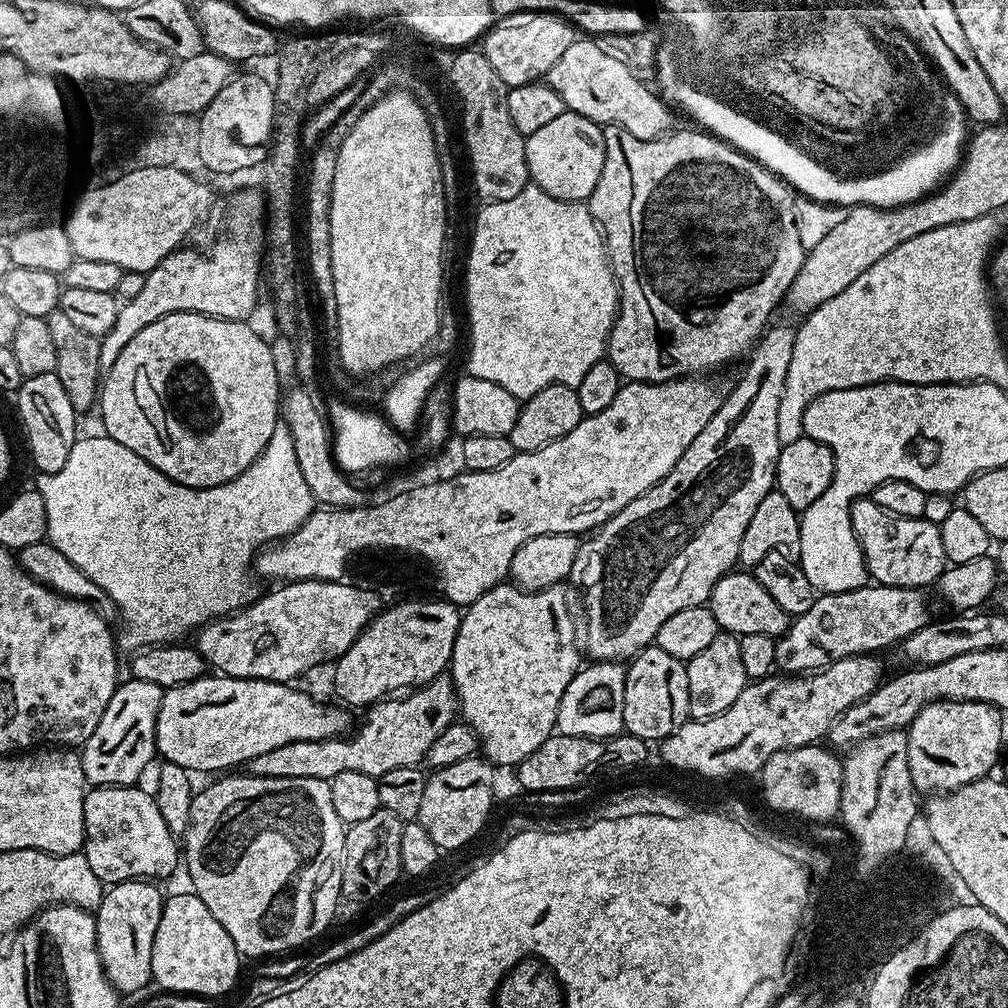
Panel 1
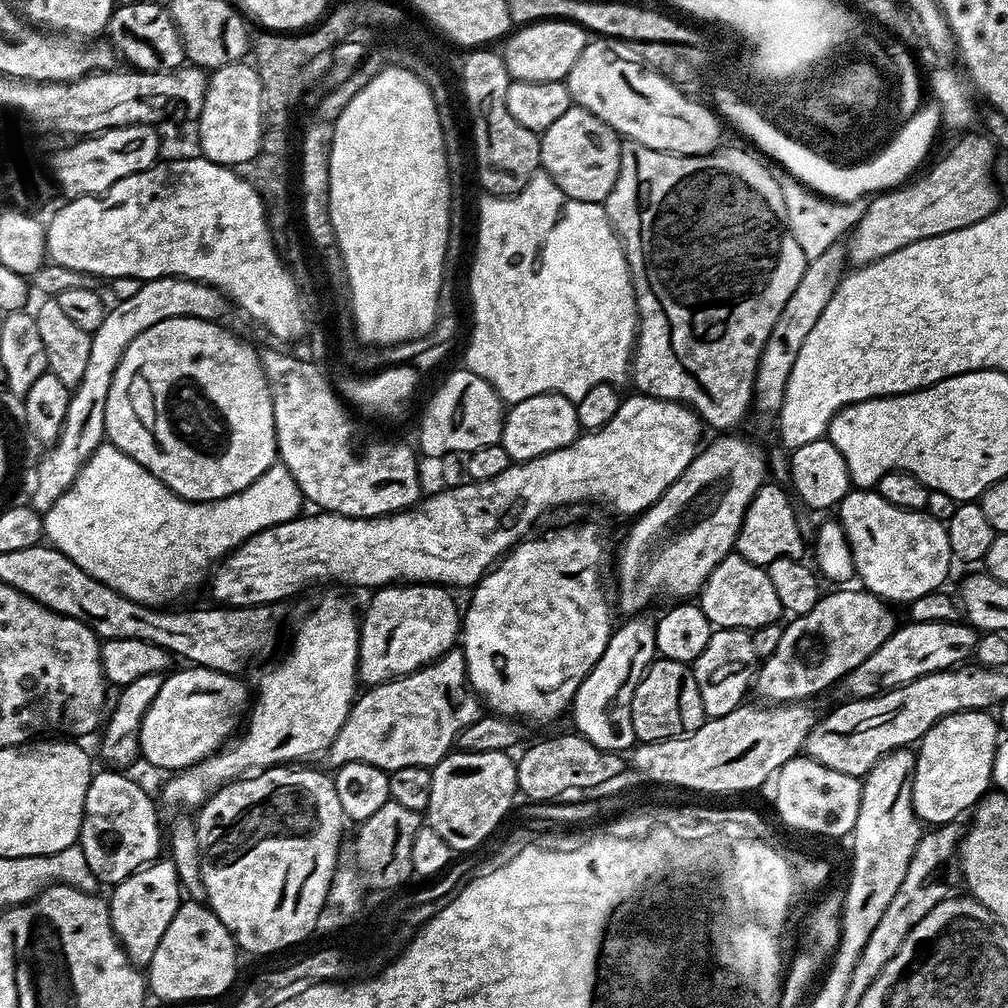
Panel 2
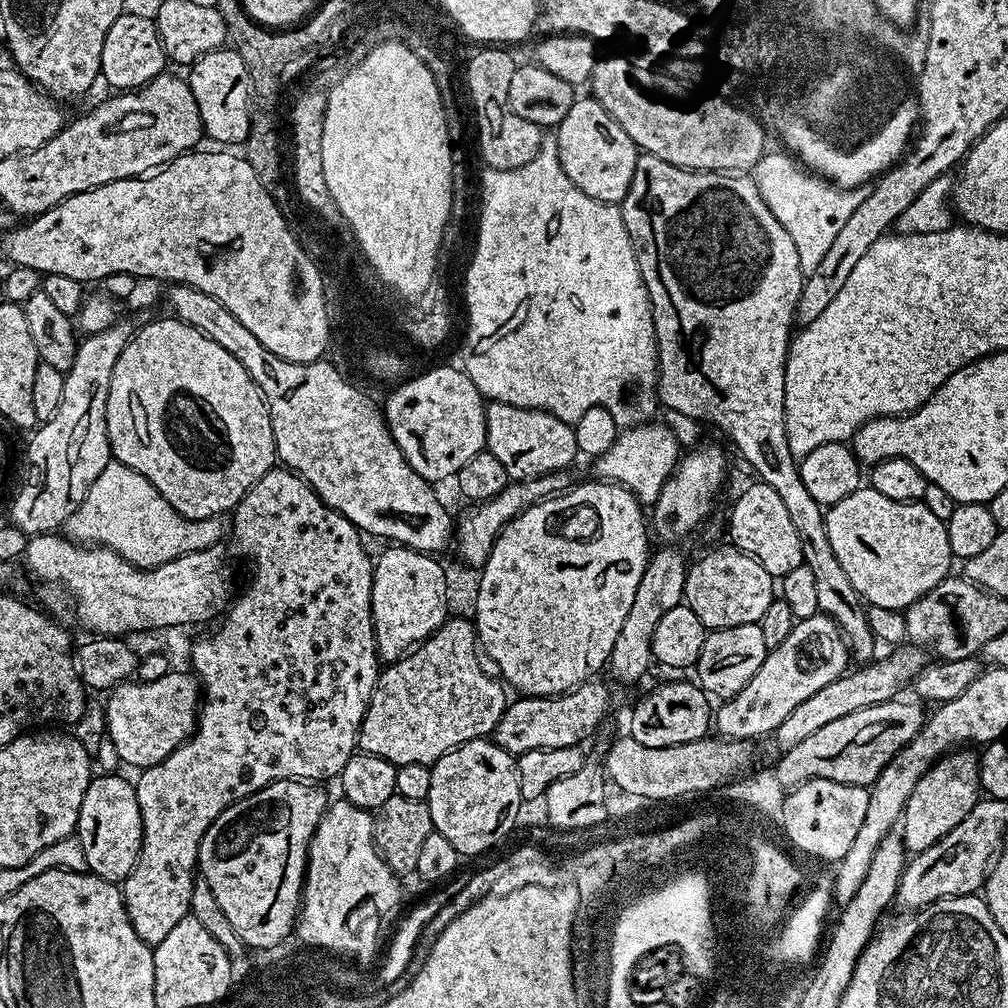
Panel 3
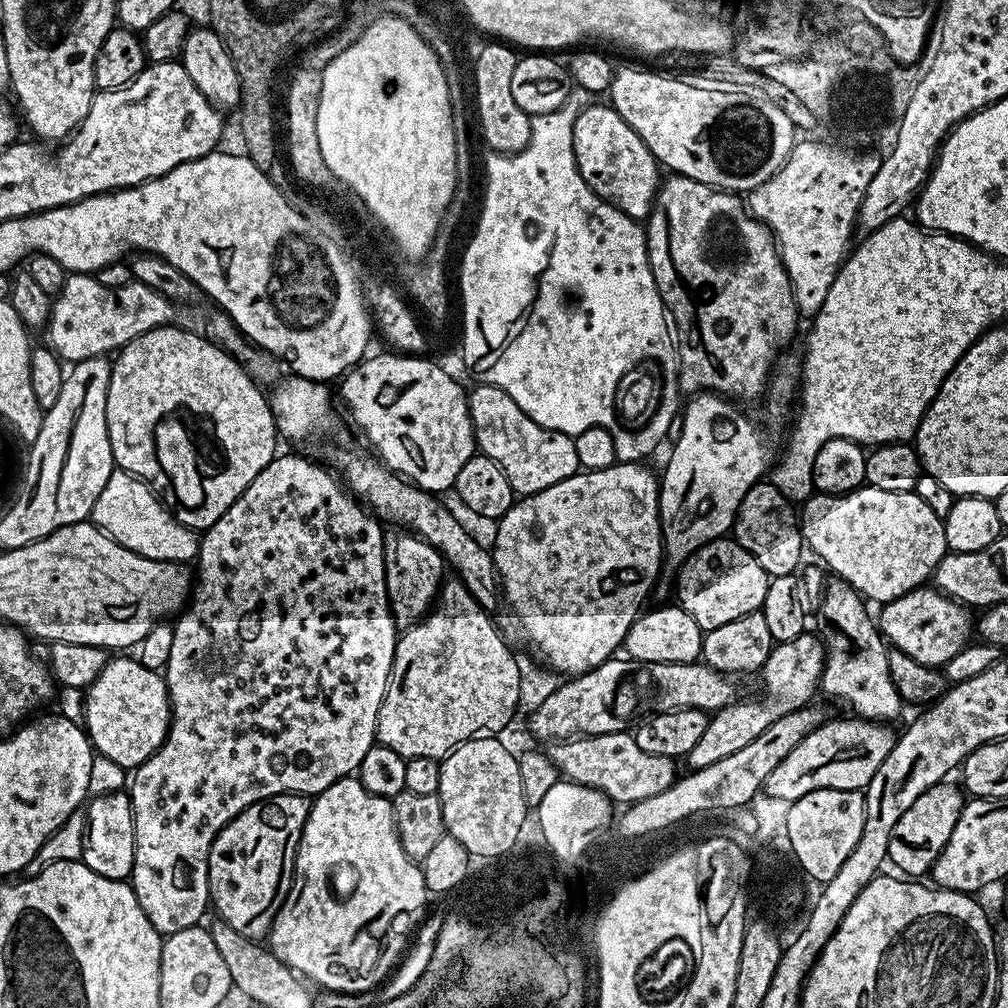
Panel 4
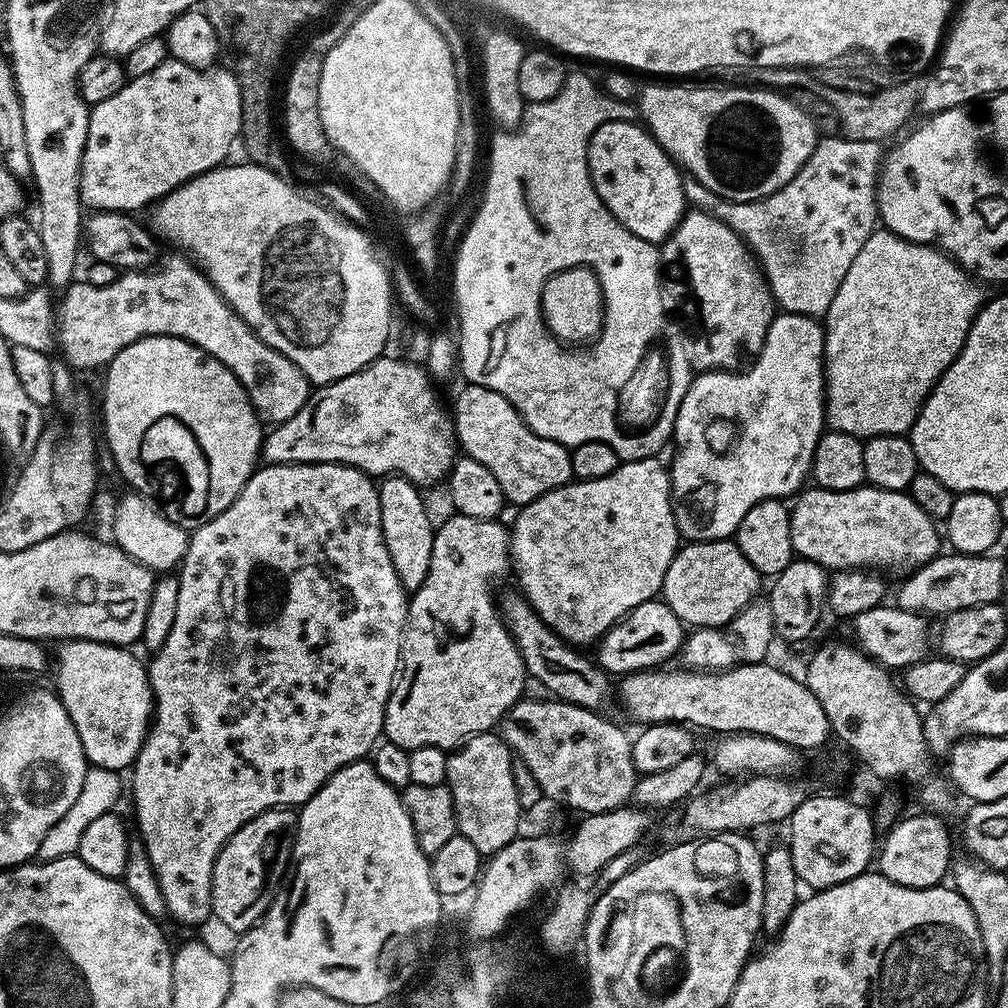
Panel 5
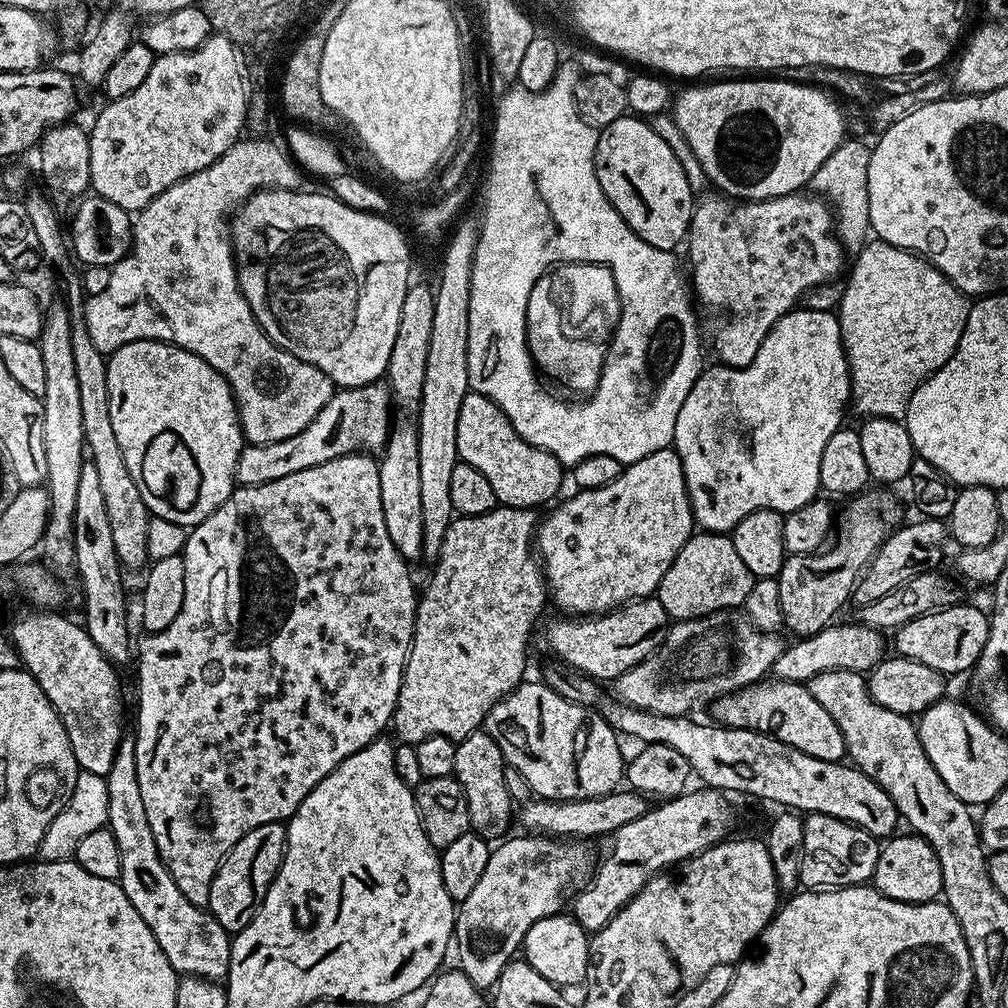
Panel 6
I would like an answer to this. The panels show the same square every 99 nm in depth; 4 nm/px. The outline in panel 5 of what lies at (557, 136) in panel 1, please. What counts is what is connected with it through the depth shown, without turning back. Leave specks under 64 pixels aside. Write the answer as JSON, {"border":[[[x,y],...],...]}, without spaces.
{"border":[[[639,123],[596,125],[588,143],[588,173],[598,198],[638,238],[657,246],[678,226],[686,211],[681,169],[652,133]]]}

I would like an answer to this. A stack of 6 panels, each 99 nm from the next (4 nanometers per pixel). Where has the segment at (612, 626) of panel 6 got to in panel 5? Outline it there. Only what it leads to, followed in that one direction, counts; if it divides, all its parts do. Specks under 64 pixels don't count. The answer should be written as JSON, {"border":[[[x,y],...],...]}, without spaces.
{"border":[[[653,598],[630,610],[624,619],[600,637],[598,663],[609,674],[652,670],[657,666],[667,665],[667,660],[671,656],[675,657],[683,648],[685,639],[686,626],[678,618],[678,614],[674,614],[674,610],[670,610],[663,599]]]}

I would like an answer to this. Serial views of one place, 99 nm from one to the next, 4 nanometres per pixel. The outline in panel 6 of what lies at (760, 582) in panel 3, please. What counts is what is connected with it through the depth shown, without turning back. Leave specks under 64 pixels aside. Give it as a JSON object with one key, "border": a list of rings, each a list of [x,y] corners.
{"border":[[[700,530],[685,542],[682,550],[678,550],[654,596],[662,602],[669,618],[679,622],[739,609],[746,594],[750,594],[753,583],[754,577],[750,570],[746,570],[738,550],[734,550],[731,535]]]}

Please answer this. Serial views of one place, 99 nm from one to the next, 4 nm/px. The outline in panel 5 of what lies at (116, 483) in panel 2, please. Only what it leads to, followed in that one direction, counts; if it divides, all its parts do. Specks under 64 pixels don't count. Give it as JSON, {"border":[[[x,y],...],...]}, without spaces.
{"border":[[[125,491],[125,496],[116,504],[116,517],[112,520],[112,536],[117,548],[139,564],[151,568],[153,573],[168,574],[184,559],[188,549],[189,529],[179,528],[147,496],[138,492]]]}

